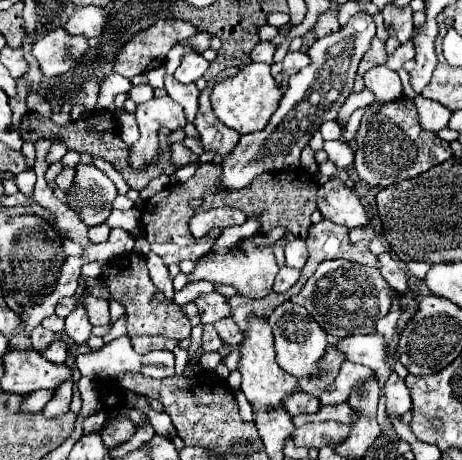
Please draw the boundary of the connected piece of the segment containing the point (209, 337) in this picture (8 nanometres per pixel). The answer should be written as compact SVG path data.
M207 324L204 326L204 334L202 334L202 350L204 352L214 352L222 346L222 340L219 337L214 326L212 324Z

